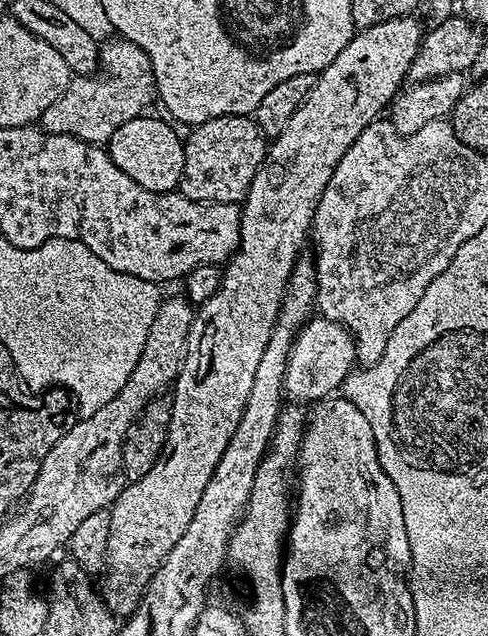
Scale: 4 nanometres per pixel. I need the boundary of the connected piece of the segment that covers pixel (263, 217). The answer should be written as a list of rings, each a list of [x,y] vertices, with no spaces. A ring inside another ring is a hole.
[[[407,16],[384,20],[384,24],[357,31],[344,52],[340,52],[340,56],[336,56],[336,60],[332,60],[332,64],[325,66],[317,75],[312,92],[308,92],[304,104],[300,104],[292,120],[288,120],[288,128],[284,128],[284,132],[269,143],[266,161],[256,172],[241,203],[238,253],[225,263],[221,286],[207,302],[197,307],[194,315],[186,359],[172,387],[174,398],[170,402],[170,431],[162,455],[156,464],[152,464],[152,472],[140,476],[140,480],[127,482],[113,506],[109,507],[110,531],[104,559],[106,575],[102,578],[100,593],[103,604],[111,614],[129,616],[138,609],[152,576],[192,521],[196,504],[200,504],[200,496],[204,496],[204,488],[208,488],[208,480],[212,480],[212,472],[216,472],[216,464],[220,464],[224,448],[228,448],[228,440],[232,440],[232,434],[244,416],[244,406],[252,393],[256,368],[272,336],[292,268],[303,253],[302,245],[305,242],[307,245],[311,237],[320,196],[324,188],[328,188],[328,180],[332,180],[336,164],[344,152],[352,148],[356,136],[360,136],[368,124],[379,121],[381,114],[378,113],[381,110],[383,113],[389,107],[407,81],[406,73],[412,60],[416,60],[424,33],[424,26],[416,19]]]

